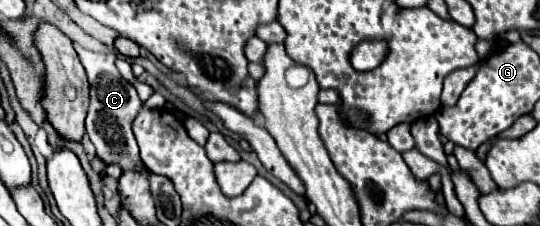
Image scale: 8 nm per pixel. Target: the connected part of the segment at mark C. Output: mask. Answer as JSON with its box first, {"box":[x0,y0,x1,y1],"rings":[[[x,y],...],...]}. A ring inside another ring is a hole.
{"box":[78,49,140,165],"rings":[[[78,49],[80,61],[90,81],[90,109],[86,117],[86,133],[96,147],[96,155],[108,165],[120,165],[120,159],[140,159],[132,131],[132,121],[140,113],[140,97],[136,89],[118,73],[114,53],[92,53]]]}

